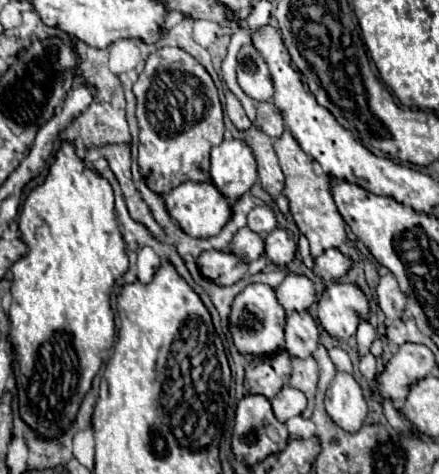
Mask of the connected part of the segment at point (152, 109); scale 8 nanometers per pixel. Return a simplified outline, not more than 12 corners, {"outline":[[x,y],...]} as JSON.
{"outline":[[185,50],[147,58],[133,86],[139,172],[165,196],[209,180],[223,110]]}

